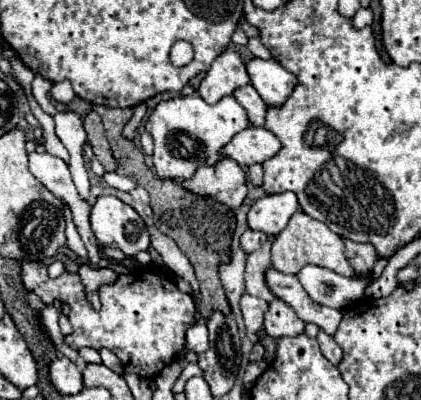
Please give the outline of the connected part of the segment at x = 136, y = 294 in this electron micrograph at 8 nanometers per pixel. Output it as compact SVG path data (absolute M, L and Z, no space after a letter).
M25 260L23 262L21 276L23 276L25 288L27 290L33 290L35 294L39 294L45 304L53 304L55 300L69 302L69 306L71 306L69 322L73 326L73 334L71 336L65 336L65 344L69 344L75 350L79 350L83 346L89 346L89 348L95 348L95 350L109 348L121 360L121 364L125 366L125 372L137 374L141 378L153 378L167 364L171 364L173 358L185 348L185 330L187 330L187 326L191 324L191 320L195 316L193 298L189 294L179 292L177 286L171 280L163 280L161 276L157 276L153 272L151 274L149 272L143 272L143 274L125 274L125 276L119 276L115 280L115 284L103 286L99 290L99 296L101 296L101 310L99 312L93 310L89 306L89 302L85 300L85 292L83 292L83 286L81 286L81 278L77 274L63 272L59 278L51 280L47 276L47 268L43 264Z

